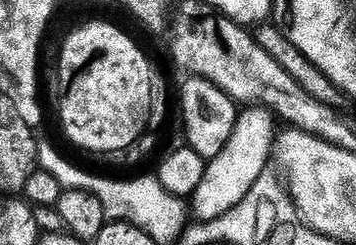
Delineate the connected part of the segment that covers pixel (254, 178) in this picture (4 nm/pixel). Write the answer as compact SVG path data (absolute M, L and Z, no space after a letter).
M254 104L243 109L234 125L228 144L220 156L209 159L203 180L192 195L192 214L202 222L214 222L217 218L225 219L252 192L252 188L263 181L262 173L270 162L270 154L276 150L276 133L274 134L275 115L261 105Z

